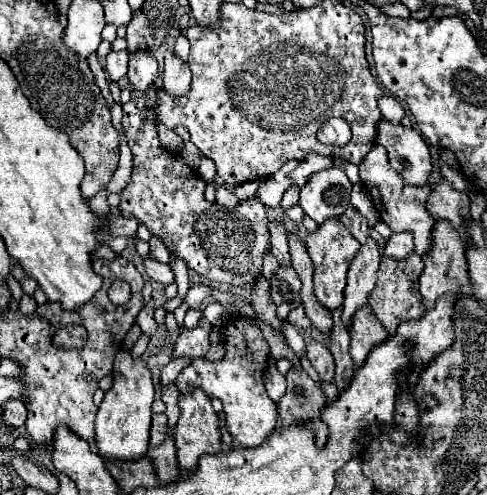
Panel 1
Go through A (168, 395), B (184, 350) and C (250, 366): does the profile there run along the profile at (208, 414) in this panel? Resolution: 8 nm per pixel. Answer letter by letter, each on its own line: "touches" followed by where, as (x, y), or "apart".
A: touches (179, 409)
B: apart
C: touches (197, 389)

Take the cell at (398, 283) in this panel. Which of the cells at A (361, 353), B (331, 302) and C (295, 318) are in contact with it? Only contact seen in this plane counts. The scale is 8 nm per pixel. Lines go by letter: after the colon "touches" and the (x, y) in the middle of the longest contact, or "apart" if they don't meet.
A: touches (378, 319)
B: apart
C: apart

